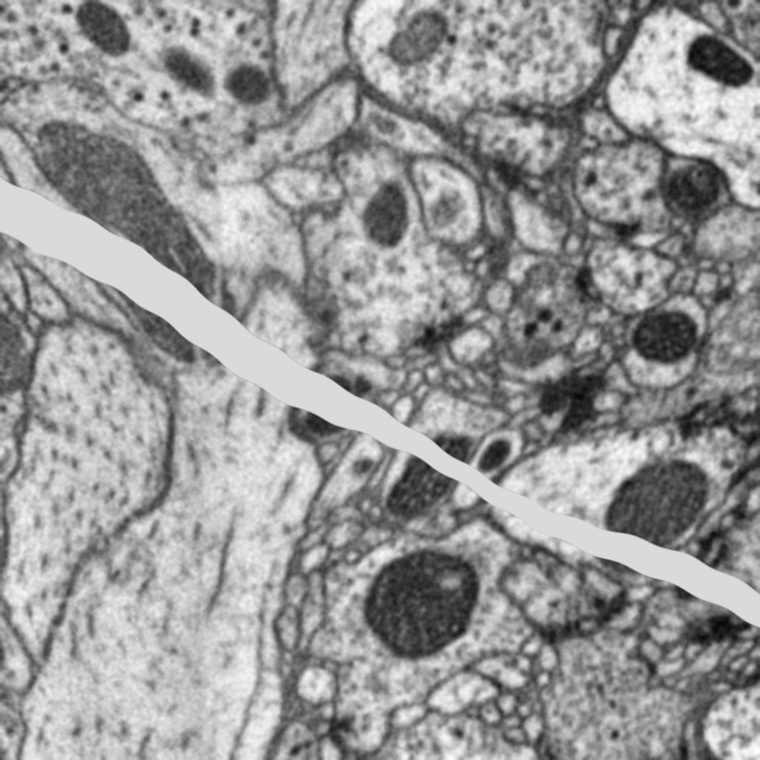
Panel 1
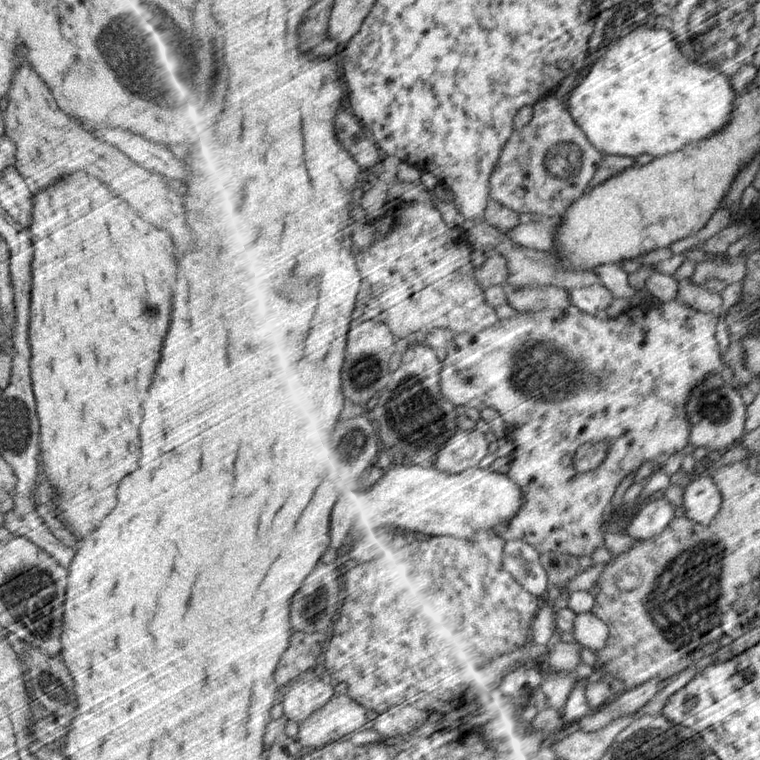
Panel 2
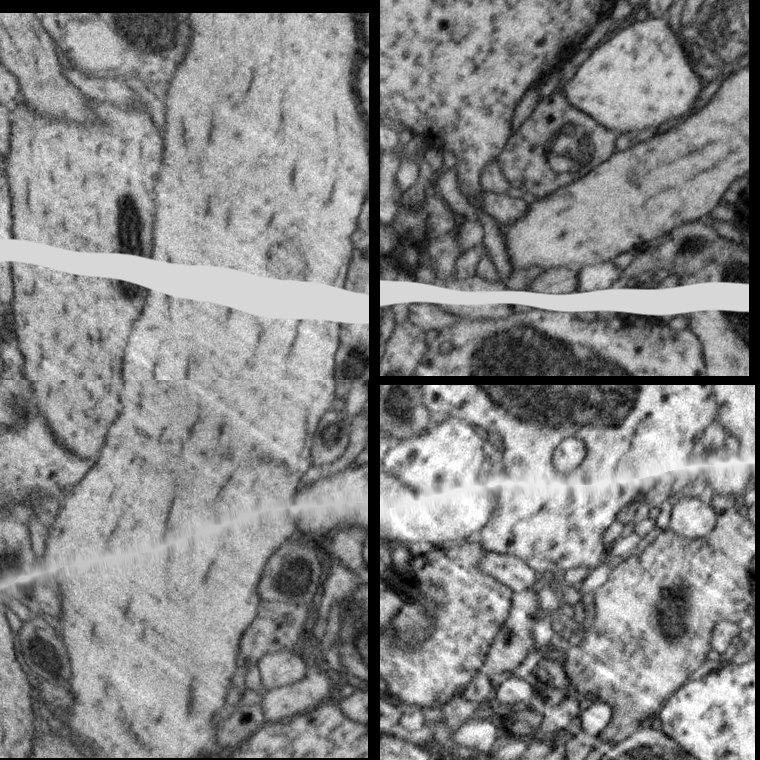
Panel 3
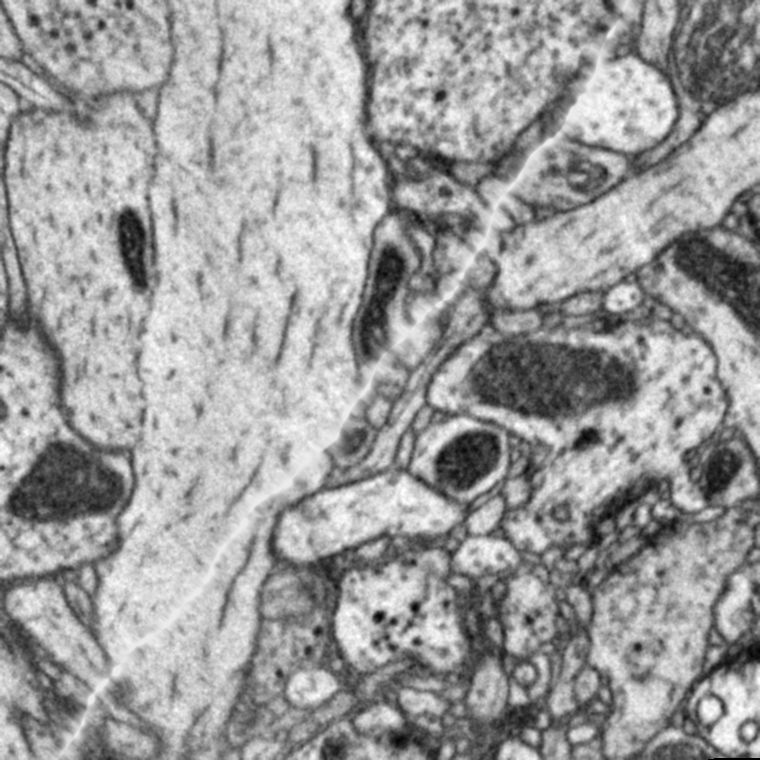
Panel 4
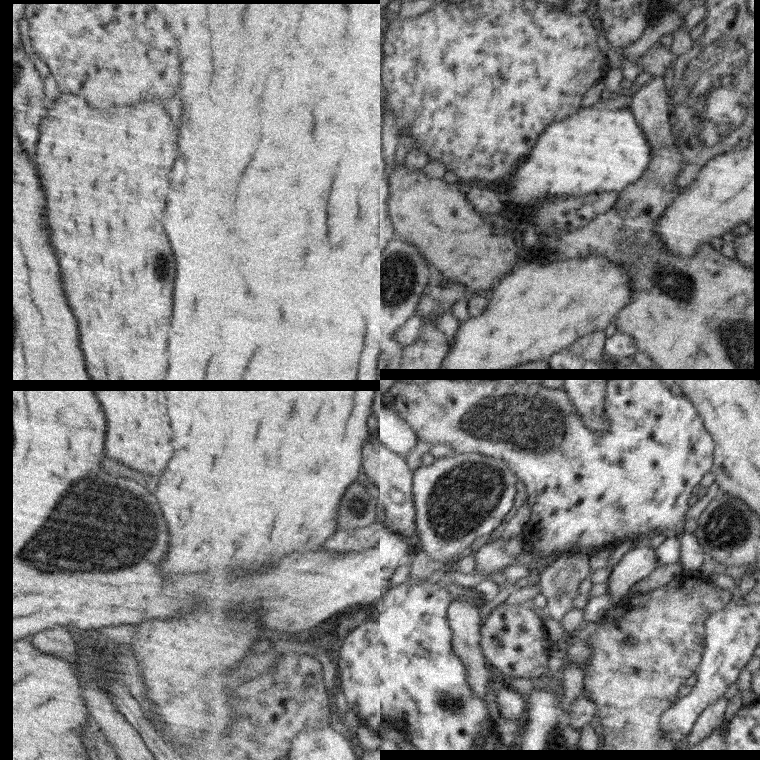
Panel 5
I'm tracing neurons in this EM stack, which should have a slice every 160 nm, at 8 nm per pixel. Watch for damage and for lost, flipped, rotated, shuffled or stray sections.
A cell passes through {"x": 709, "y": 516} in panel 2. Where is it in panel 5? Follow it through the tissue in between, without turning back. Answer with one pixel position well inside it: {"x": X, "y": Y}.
{"x": 591, "y": 491}

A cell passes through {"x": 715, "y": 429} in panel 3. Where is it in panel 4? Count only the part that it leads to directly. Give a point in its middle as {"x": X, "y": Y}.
{"x": 730, "y": 479}

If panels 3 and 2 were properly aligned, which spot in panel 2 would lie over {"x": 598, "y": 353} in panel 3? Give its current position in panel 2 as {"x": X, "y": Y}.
{"x": 611, "y": 350}

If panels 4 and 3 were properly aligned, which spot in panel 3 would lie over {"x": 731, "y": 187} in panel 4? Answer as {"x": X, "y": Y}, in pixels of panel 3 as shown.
{"x": 724, "y": 168}

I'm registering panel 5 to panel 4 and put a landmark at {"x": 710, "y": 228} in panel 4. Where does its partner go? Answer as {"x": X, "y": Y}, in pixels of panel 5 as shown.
{"x": 704, "y": 272}

